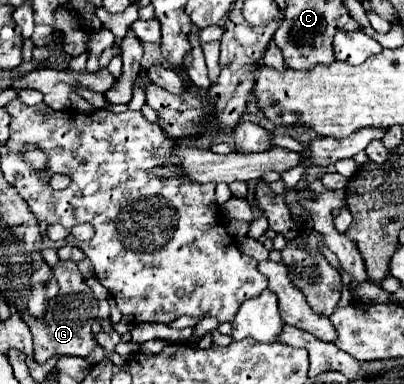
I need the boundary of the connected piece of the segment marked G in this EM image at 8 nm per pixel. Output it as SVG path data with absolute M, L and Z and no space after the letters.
M58 262L54 268L54 278L60 284L60 292L56 298L48 302L48 310L42 320L30 316L28 312L22 312L24 322L32 330L34 336L34 358L36 362L44 364L52 356L80 356L86 358L94 346L96 338L90 332L92 322L98 314L98 300L94 298L92 290L82 282L82 274L78 272L78 266L74 262Z

